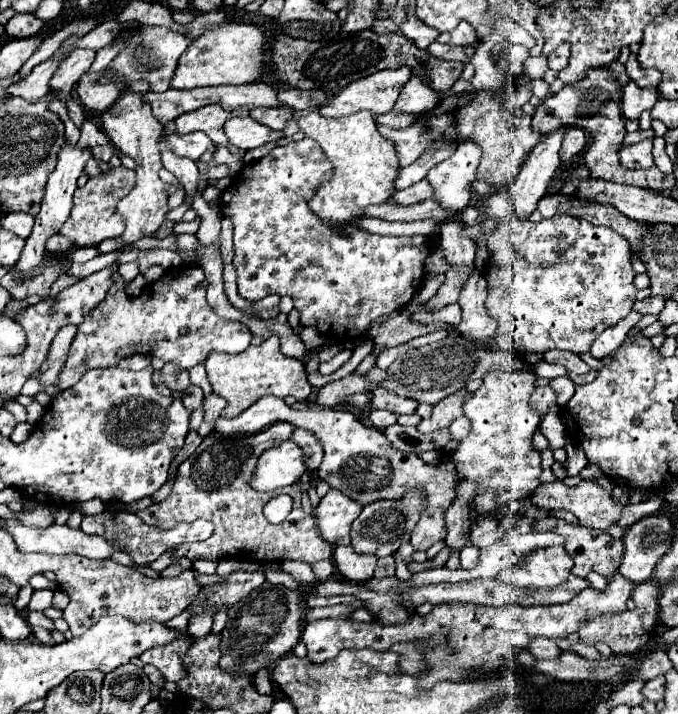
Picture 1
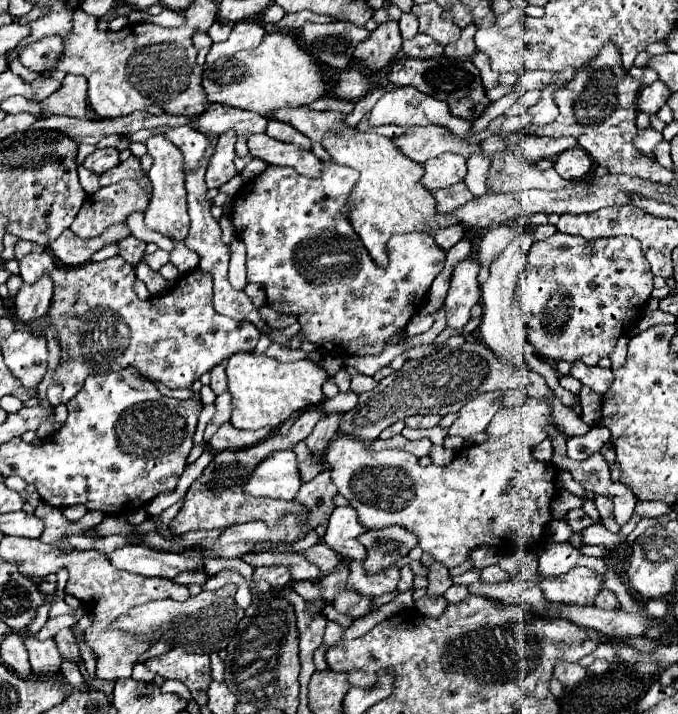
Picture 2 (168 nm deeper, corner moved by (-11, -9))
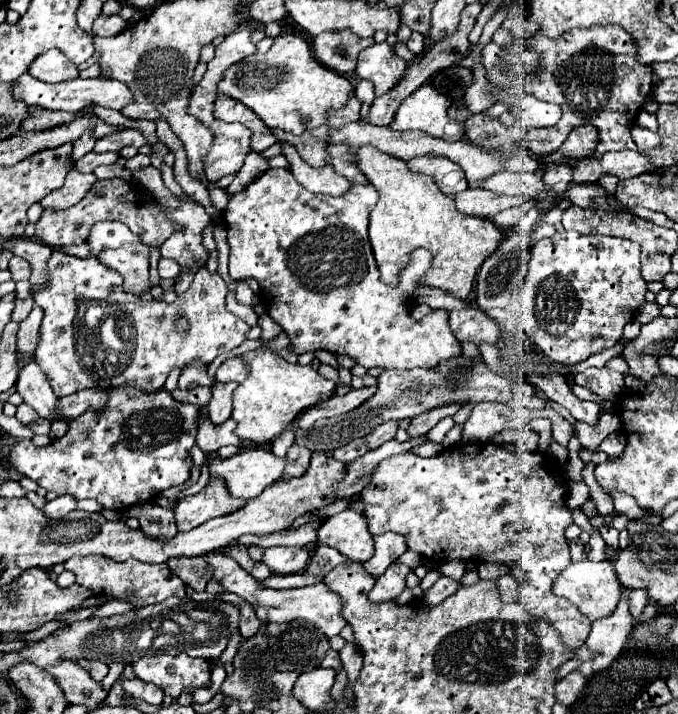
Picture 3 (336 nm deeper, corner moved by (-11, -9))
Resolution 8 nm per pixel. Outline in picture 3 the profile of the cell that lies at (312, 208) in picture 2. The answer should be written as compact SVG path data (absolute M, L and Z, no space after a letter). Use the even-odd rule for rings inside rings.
M269 168L267 172L263 172L255 182L251 182L247 188L243 188L237 194L229 196L229 204L223 210L223 220L227 226L227 240L231 246L231 256L229 256L229 274L235 280L241 278L257 278L259 286L261 286L261 302L267 310L267 314L289 334L291 338L291 346L295 354L303 354L303 352L315 352L315 350L327 350L333 354L345 354L349 358L353 358L357 364L365 366L365 368L383 368L383 370L411 370L411 368L437 368L441 360L449 360L461 354L461 344L459 340L451 334L451 328L447 324L449 320L449 312L447 310L433 310L429 316L425 316L421 322L415 322L409 316L407 310L407 300L411 298L413 290L417 288L417 280L425 274L425 270L429 270L431 266L431 252L427 250L415 250L415 254L411 254L411 262L407 264L407 268L401 272L401 282L399 286L389 286L385 282L379 280L379 270L375 268L375 258L373 258L373 250L369 244L369 234L367 234L367 226L369 226L369 214L375 208L377 202L377 192L373 190L371 184L353 184L351 190L339 198L327 196L327 194L313 194L307 192L303 186L299 186L299 182L293 178L293 174L289 170L283 168Z

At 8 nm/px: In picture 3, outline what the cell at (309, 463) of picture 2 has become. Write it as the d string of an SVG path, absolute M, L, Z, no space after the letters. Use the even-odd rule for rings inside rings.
M293 444L287 450L287 466L285 466L285 472L283 472L283 480L289 480L293 476L303 474L309 466L309 460L311 460L311 450Z

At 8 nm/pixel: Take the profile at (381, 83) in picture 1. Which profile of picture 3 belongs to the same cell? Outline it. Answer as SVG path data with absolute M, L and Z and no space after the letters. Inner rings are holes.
M423 84L419 90L415 90L415 94L407 96L407 98L401 102L401 106L399 106L397 114L395 114L395 120L393 120L393 124L391 124L391 128L395 128L395 130L421 130L421 132L425 132L425 134L431 134L433 138L443 138L443 140L451 138L451 142L455 142L453 138L465 138L465 126L463 126L461 122L455 124L455 122L447 116L447 110L451 108L451 102L453 102L451 96L437 92L437 90L435 90L433 86L429 86L429 84Z

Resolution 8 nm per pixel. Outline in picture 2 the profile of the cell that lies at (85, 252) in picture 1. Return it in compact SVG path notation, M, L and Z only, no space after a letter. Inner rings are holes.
M157 250L157 252L153 252L153 254L143 254L141 262L145 262L151 270L159 270L161 266L165 266L165 264L169 262L169 252Z

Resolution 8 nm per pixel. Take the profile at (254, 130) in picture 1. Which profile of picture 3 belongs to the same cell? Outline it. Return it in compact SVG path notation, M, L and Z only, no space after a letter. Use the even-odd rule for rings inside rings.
M283 144L283 156L291 162L291 172L295 180L309 192L341 196L351 188L351 182L341 174L337 174L331 166L311 168L291 144Z

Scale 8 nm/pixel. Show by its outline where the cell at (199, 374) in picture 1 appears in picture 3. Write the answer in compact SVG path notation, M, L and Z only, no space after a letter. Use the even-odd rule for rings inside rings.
M231 358L217 368L215 378L219 382L243 382L243 378L247 378L247 370L249 368L241 358Z

